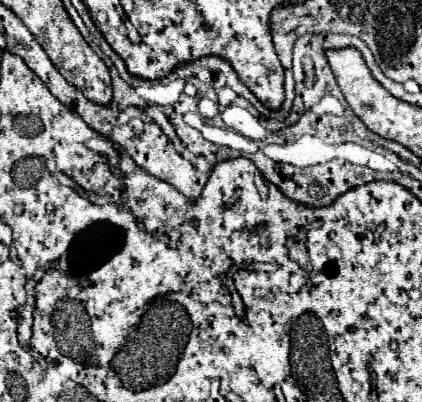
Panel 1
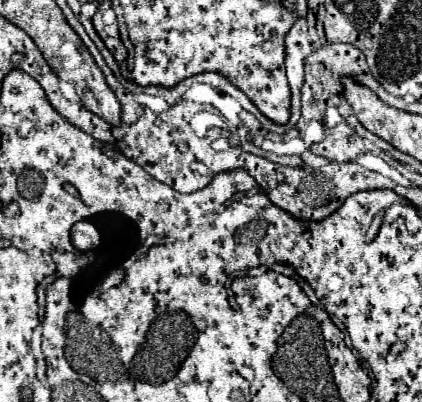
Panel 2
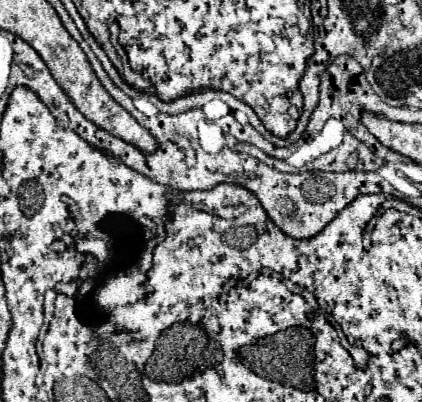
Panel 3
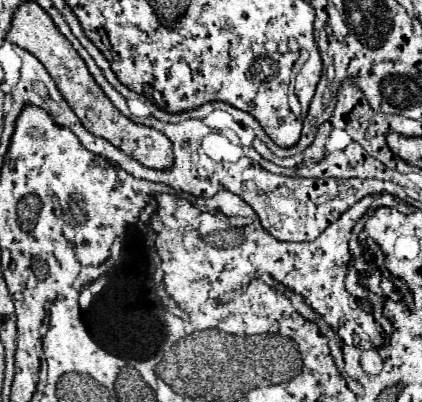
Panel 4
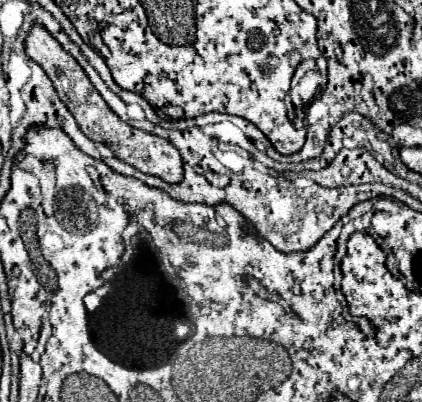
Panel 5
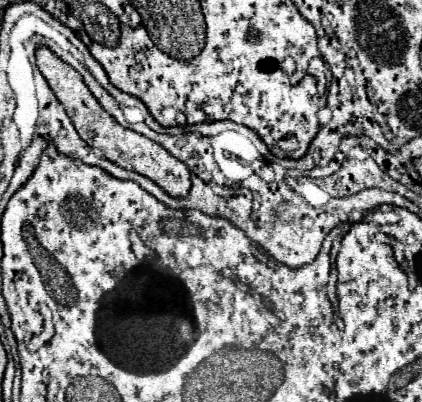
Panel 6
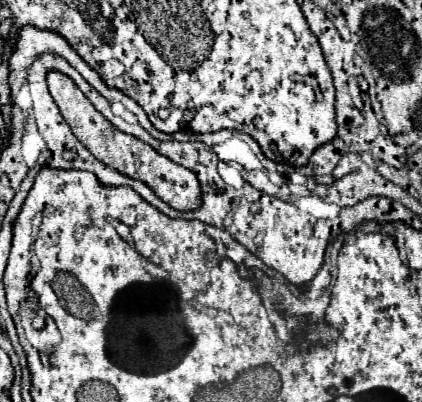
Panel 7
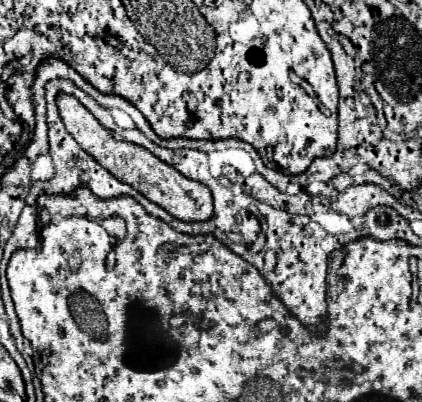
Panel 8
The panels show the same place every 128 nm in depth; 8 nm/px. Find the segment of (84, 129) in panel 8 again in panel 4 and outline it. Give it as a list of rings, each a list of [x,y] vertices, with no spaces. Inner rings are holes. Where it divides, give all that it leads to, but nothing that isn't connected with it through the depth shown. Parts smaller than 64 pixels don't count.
[[[22,2],[14,10],[12,26],[6,32],[6,38],[12,44],[18,44],[20,48],[34,54],[44,64],[48,74],[54,78],[60,94],[70,104],[70,108],[74,110],[74,114],[80,118],[80,122],[84,124],[84,128],[88,132],[92,132],[100,138],[106,138],[116,148],[124,150],[126,154],[130,154],[134,160],[138,160],[140,164],[144,164],[148,168],[164,170],[164,168],[172,166],[172,144],[170,144],[170,140],[154,128],[132,122],[120,110],[114,108],[114,104],[108,100],[108,96],[102,92],[102,88],[94,82],[84,60],[78,56],[78,52],[72,48],[72,44],[60,34],[60,30],[54,26],[50,14],[38,2]]]

